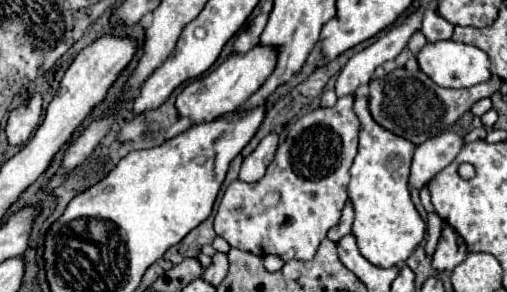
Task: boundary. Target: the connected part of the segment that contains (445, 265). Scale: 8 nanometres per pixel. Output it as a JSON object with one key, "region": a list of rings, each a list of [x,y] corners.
{"region":[[[443,223],[441,239],[439,239],[439,245],[437,245],[435,255],[433,255],[433,267],[439,271],[445,271],[445,269],[451,271],[467,255],[469,255],[469,251],[467,251],[467,245],[463,243],[463,239],[447,223]]]}

